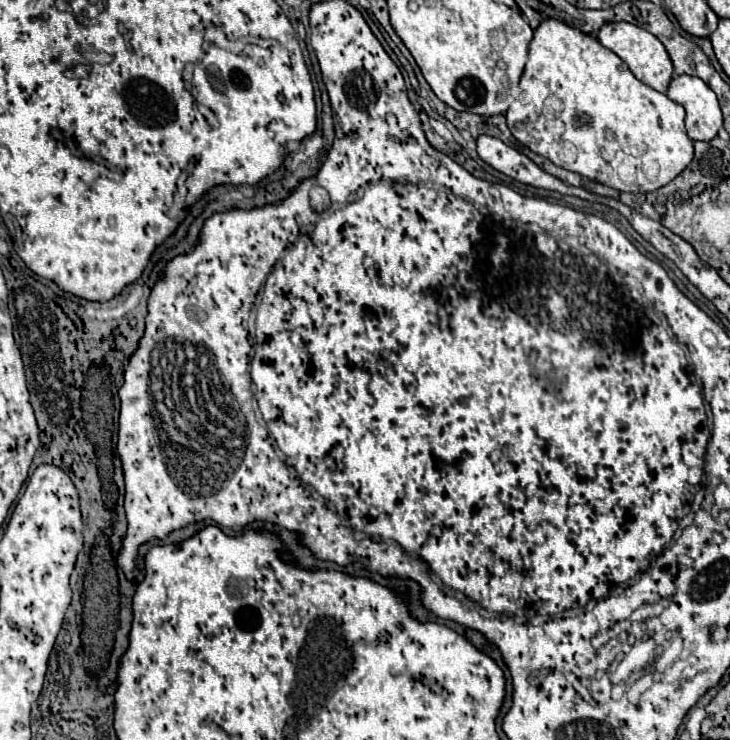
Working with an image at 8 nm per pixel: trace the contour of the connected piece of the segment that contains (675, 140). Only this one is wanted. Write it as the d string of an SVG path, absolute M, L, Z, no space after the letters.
M546 18L534 30L528 60L512 96L514 102L506 112L506 120L512 136L522 146L528 146L564 170L620 192L654 192L674 180L694 158L692 140L684 128L684 108L640 82L624 60L604 48L594 36L562 20Z

